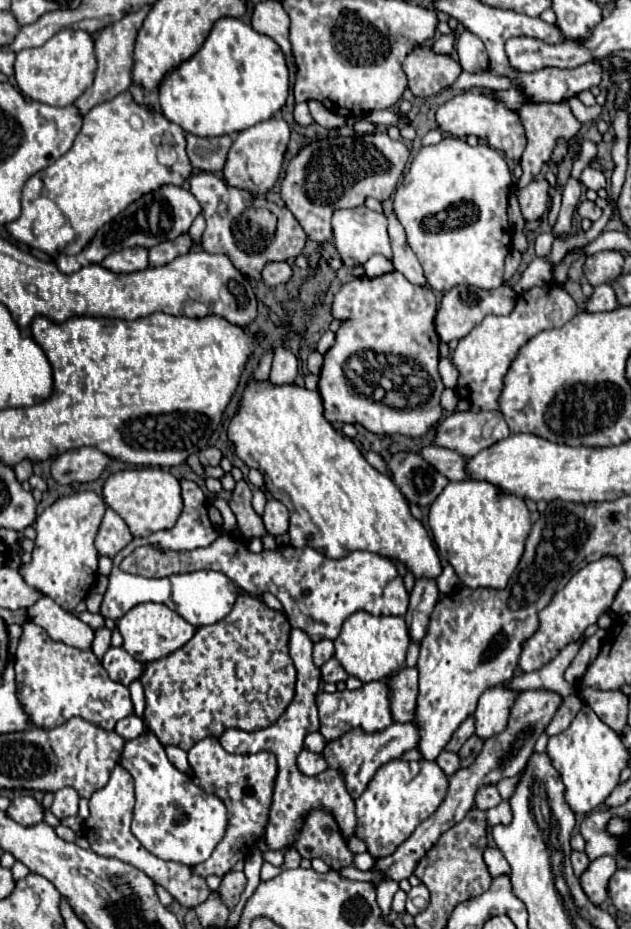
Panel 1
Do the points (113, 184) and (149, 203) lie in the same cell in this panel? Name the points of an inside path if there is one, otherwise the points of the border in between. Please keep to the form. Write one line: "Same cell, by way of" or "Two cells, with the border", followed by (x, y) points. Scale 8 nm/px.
Two cells, with the border (105, 225), (111, 222), (118, 214), (124, 212), (132, 202), (142, 198), (144, 194), (155, 192), (162, 186), (167, 185), (185, 186)

